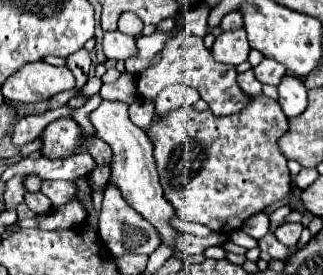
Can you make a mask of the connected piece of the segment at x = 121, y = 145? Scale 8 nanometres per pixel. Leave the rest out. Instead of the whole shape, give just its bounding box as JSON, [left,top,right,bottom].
[90,100,222,254]

